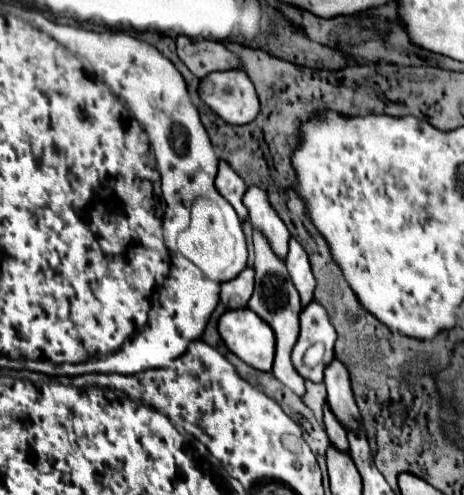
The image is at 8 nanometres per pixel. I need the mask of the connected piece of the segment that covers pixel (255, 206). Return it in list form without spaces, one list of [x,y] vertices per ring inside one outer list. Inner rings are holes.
[[[249,186],[243,196],[243,204],[249,210],[251,224],[269,238],[271,248],[277,252],[277,256],[285,258],[291,234],[289,234],[287,226],[283,224],[283,220],[279,218],[279,214],[271,208],[267,192],[259,186]]]

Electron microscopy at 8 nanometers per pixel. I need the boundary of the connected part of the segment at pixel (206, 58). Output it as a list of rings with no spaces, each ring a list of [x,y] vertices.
[[[177,36],[177,54],[197,78],[205,78],[215,70],[235,70],[243,66],[239,56],[213,40],[189,40],[189,36]]]

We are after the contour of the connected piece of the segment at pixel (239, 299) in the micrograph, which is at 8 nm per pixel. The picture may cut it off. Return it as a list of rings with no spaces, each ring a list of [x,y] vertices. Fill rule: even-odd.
[[[245,268],[235,280],[221,284],[221,302],[227,304],[227,308],[245,308],[255,284],[255,272],[253,268]]]

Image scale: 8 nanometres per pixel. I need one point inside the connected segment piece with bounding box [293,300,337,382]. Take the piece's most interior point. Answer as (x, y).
(316, 327)

